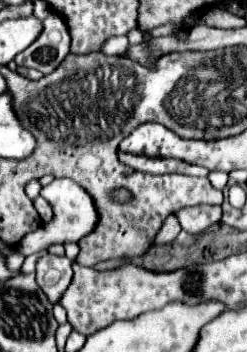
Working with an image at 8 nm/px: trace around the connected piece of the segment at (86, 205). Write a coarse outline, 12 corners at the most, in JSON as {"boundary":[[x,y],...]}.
{"boundary":[[74,180],[40,190],[54,222],[24,236],[24,256],[78,242],[98,224],[94,198]]}

